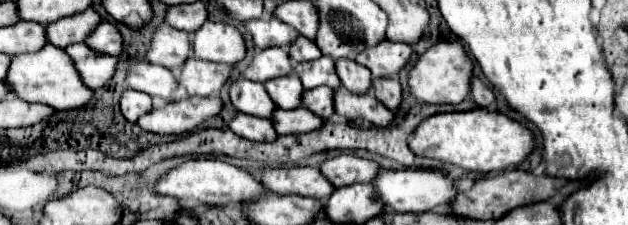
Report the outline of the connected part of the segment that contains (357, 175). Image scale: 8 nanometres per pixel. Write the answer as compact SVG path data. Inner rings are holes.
M338 155L338 157L322 163L320 171L338 189L340 185L374 181L376 175L380 173L380 165L370 159L356 157L356 155Z

